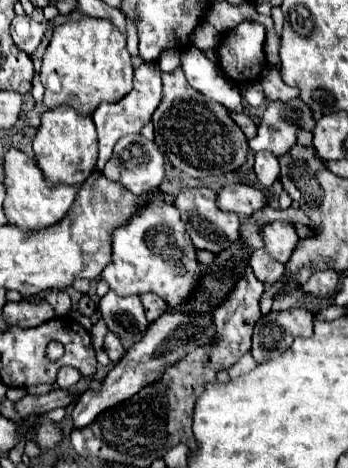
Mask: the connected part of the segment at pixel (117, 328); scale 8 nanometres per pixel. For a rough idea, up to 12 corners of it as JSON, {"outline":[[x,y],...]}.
{"outline":[[110,290],[98,308],[110,332],[138,342],[148,320],[138,296]]}

